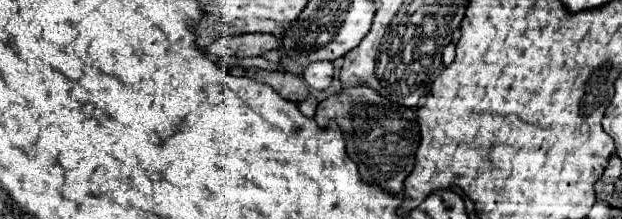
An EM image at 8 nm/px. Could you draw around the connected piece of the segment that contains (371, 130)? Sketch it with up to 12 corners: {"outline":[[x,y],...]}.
{"outline":[[364,84],[316,108],[368,184],[394,194],[420,144],[412,108]]}

